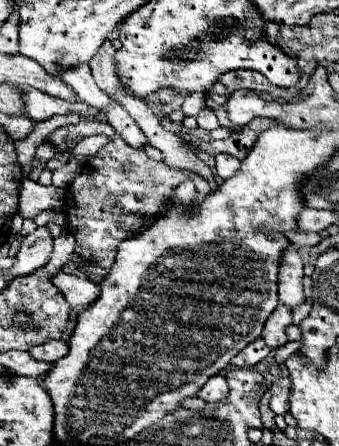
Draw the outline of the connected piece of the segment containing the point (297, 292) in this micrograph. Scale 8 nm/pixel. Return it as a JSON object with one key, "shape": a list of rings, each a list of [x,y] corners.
{"shape":[[[291,245],[281,255],[279,265],[279,303],[295,309],[305,301],[303,295],[303,261]]]}

